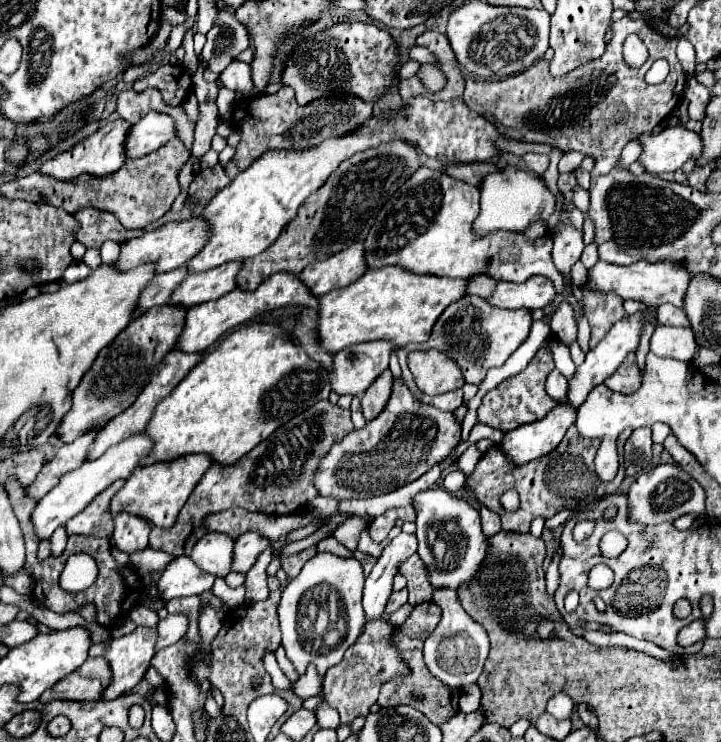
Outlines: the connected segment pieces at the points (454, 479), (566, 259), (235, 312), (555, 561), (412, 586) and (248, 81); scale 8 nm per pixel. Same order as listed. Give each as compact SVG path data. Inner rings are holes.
M454 470L454 472L448 472L446 478L444 478L444 488L448 492L458 492L464 488L464 482L466 482L466 476L460 472L460 470Z
M566 224L556 232L552 260L556 270L566 278L568 290L570 290L570 268L576 264L576 260L580 260L582 250L584 250L584 242L580 238L580 230Z
M272 274L270 278L266 278L254 292L248 290L232 290L228 292L224 298L220 300L212 300L200 306L194 306L186 312L186 322L184 322L184 330L176 342L176 350L184 350L184 352L204 352L208 350L222 334L226 334L228 330L246 324L250 320L254 320L256 316L282 308L282 306L312 306L316 308L316 296L308 294L306 286L302 286L302 282L298 280L298 276L294 274Z
M560 547L560 550L554 555L552 558L549 568L546 571L546 590L547 593L554 597L555 591L557 587L559 586L560 582L560 576L559 576L559 562L562 555L562 548Z
M418 554L410 556L402 566L400 566L400 574L406 576L408 580L408 602L412 606L422 604L422 602L430 602L432 600L432 584L430 584L430 574L424 566L424 562L420 560Z
M232 62L222 74L220 74L220 84L228 90L234 92L244 92L250 94L252 92L252 76L250 76L250 64L246 62Z

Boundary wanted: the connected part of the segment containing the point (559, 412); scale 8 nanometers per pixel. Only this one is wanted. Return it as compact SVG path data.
M562 402L556 408L552 408L546 414L546 418L518 426L516 430L504 434L498 446L514 466L524 466L540 456L550 454L560 444L560 440L564 438L566 430L574 424L574 420L576 410L564 406Z

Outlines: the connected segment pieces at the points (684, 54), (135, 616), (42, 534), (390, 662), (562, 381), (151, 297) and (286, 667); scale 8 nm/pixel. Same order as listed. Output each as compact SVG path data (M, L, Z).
M678 34L679 42L676 49L677 58L683 67L687 76L692 77L695 74L695 50L693 45Z
M143 605L135 606L128 613L128 618L135 622L137 626L156 627L159 622L157 612Z
M136 434L128 440L112 446L110 450L106 450L106 454L100 456L98 460L84 462L80 468L64 474L60 478L60 482L42 500L36 502L36 506L30 514L32 530L34 530L36 538L48 540L58 526L64 526L70 518L80 514L80 510L84 510L84 506L88 506L88 502L92 502L92 498L96 498L96 494L100 494L104 488L108 488L116 478L128 478L128 474L140 464L140 458L144 458L144 454L150 448L152 448L150 438L146 438L144 434Z
M384 620L372 622L372 626L368 626L360 634L356 644L352 644L346 650L342 662L328 668L324 676L322 696L332 708L340 712L340 724L350 724L356 716L366 716L370 712L370 706L378 698L380 686L388 682L388 678L394 678L398 674L408 674L408 668L404 666L396 646L392 644L392 634L394 634L394 624L386 624Z
M552 370L546 378L548 396L554 398L556 402L562 402L564 400L564 390L566 390L566 378L558 370Z
M180 266L178 270L174 272L168 272L168 274L158 274L152 278L152 282L148 282L148 286L142 290L140 294L140 300L138 300L138 306L134 310L134 318L136 316L142 316L144 312L148 312L152 306L160 306L160 304L166 304L168 298L170 298L170 292L178 286L180 280L184 280L186 274L184 274L184 266Z
M283 646L278 647L278 649L275 652L275 657L279 664L280 669L283 671L283 673L286 675L286 677L291 682L295 682L296 680L298 680L297 672L296 672L294 666L292 665L292 663L286 657Z

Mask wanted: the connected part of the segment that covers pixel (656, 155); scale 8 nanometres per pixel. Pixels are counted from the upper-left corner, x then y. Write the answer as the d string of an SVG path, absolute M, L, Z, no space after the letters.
M668 126L660 134L640 134L642 154L638 162L650 174L676 172L686 160L700 156L700 136L684 126Z

